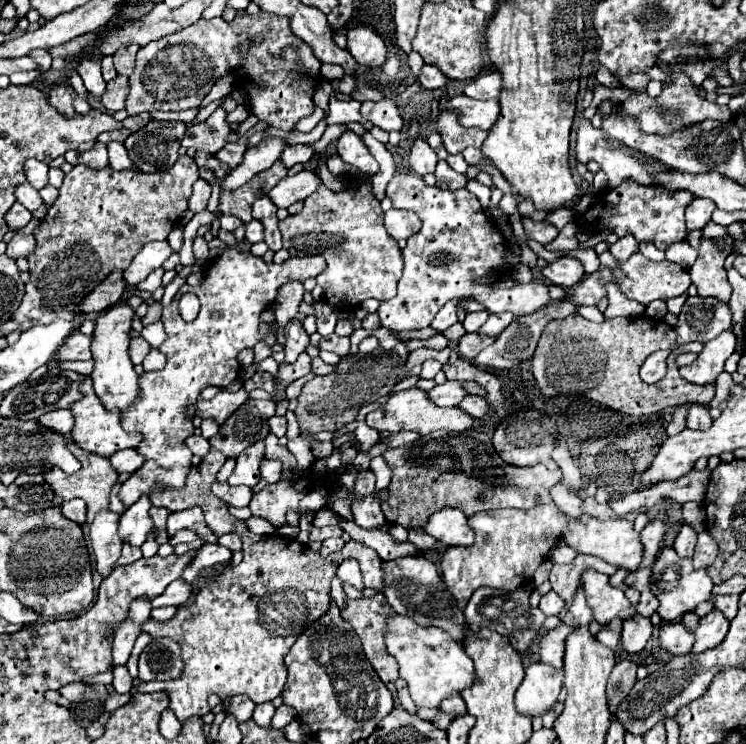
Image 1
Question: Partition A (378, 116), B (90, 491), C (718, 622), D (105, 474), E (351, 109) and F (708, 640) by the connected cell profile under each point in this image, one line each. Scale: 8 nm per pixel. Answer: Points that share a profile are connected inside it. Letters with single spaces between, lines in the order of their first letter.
A
B D
C F
E

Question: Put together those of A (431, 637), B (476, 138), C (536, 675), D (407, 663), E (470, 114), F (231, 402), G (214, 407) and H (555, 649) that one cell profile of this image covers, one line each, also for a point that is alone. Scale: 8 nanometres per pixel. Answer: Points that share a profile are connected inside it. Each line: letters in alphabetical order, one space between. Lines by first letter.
A D
B
C
E
F G
H

